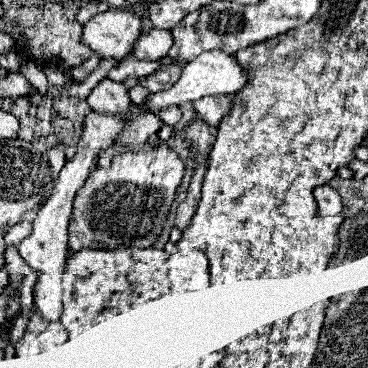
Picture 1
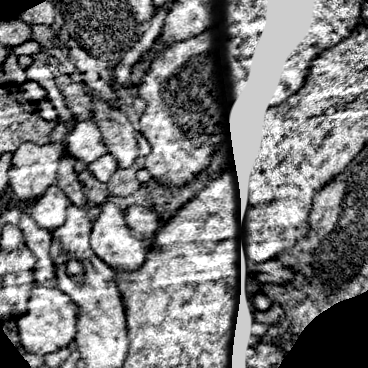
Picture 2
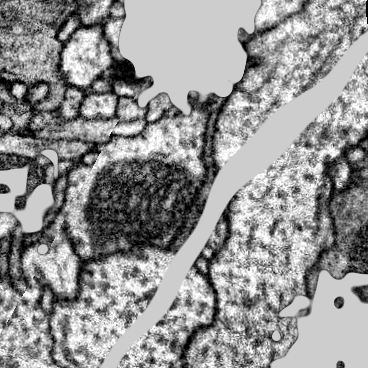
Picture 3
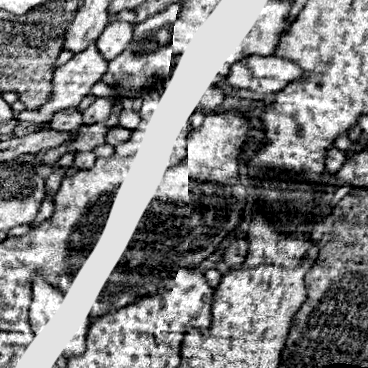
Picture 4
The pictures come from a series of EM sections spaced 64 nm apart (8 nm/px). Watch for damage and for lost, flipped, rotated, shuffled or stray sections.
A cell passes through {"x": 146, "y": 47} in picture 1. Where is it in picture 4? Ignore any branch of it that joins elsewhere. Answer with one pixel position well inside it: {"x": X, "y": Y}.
{"x": 117, "y": 37}

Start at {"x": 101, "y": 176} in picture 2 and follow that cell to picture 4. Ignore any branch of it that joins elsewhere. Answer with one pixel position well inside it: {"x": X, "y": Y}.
{"x": 129, "y": 119}

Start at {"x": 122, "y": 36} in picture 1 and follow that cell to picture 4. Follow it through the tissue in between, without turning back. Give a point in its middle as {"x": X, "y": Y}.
{"x": 73, "y": 81}

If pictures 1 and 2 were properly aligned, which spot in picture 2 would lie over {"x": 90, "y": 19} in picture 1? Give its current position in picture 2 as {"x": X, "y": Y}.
{"x": 11, "y": 169}

